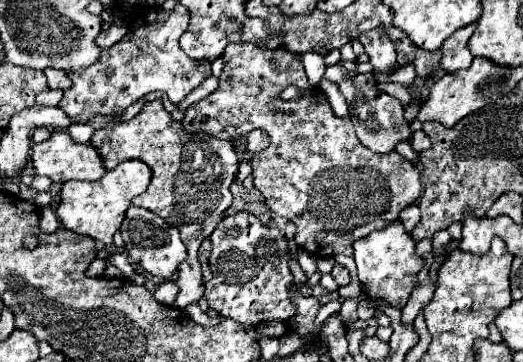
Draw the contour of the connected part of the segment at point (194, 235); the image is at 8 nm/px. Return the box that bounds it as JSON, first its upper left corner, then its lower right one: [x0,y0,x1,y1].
[91,99,239,309]

